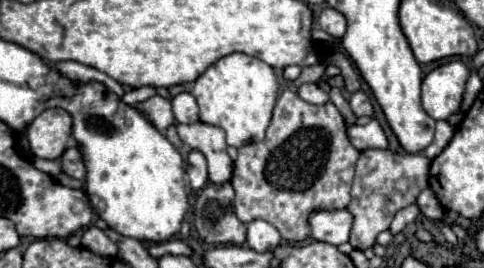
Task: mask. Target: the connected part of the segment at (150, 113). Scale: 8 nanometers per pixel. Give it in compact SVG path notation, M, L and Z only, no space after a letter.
M150 97L142 103L136 103L134 105L136 111L140 111L158 131L166 131L172 123L174 123L174 115L172 115L172 105L168 99L164 97Z

